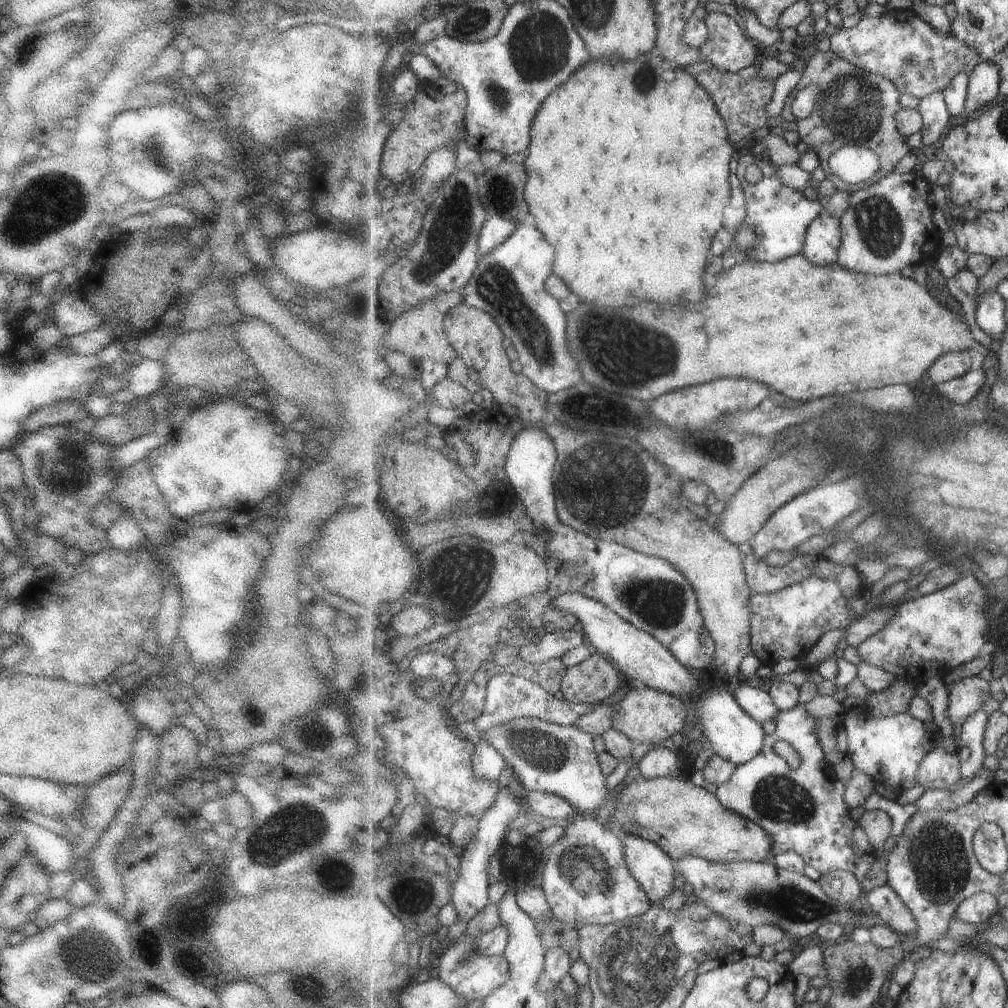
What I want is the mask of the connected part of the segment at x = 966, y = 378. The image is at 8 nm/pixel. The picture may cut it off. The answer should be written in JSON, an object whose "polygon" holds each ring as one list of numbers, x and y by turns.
{"polygon":[[980,369,970,370,966,375,960,376,958,379,939,383,938,385,929,383,928,380,923,381,923,384,933,385,936,393,946,400,955,404,963,404,969,402,981,390,983,382,985,382,985,374]]}

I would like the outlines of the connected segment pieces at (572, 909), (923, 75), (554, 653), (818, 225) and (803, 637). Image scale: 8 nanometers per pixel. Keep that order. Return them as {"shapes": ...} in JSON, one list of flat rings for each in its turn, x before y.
{"shapes":[[[578,816,571,824,565,824,565,834,552,846,552,853,545,860,541,887,545,891,553,916,572,929,587,925,619,923,638,917,651,910,654,904,642,884,634,877,626,861,626,844,622,834,611,830,598,816]],[[913,8,898,9,874,17,861,13,861,20,851,27,839,28,830,37,831,50,863,70,885,77,897,85,901,94,925,98,944,88,962,72,974,70,983,58,954,34,939,34]],[[581,628,568,631,546,631,538,644,529,643,520,648,519,661,541,663,562,656,575,647,583,645]],[[822,214,809,227,802,255,813,264,831,266,838,262,842,246,842,220]],[[818,576,772,593,754,593,751,608,754,612,751,617,752,653,770,667,783,658,797,660,805,657,829,631,846,629,861,618,851,612,849,599,838,582]]]}

